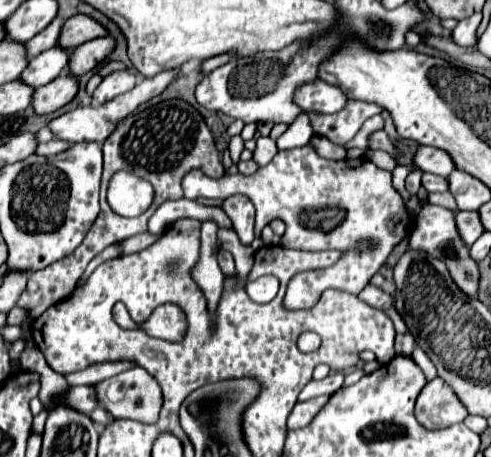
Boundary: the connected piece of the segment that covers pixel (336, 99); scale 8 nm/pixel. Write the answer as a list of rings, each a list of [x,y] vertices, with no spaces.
[[[320,78],[300,84],[294,94],[294,102],[304,110],[304,112],[318,112],[318,114],[336,114],[340,112],[348,96],[338,88],[332,86]]]

